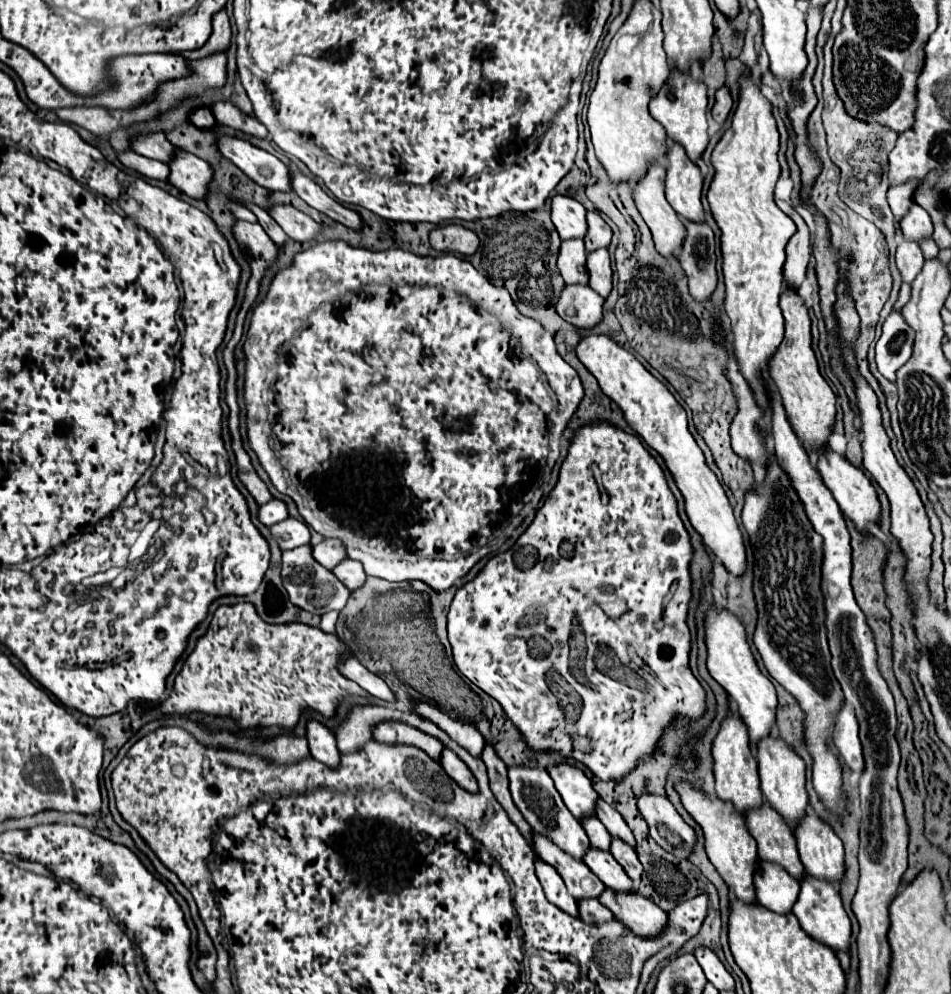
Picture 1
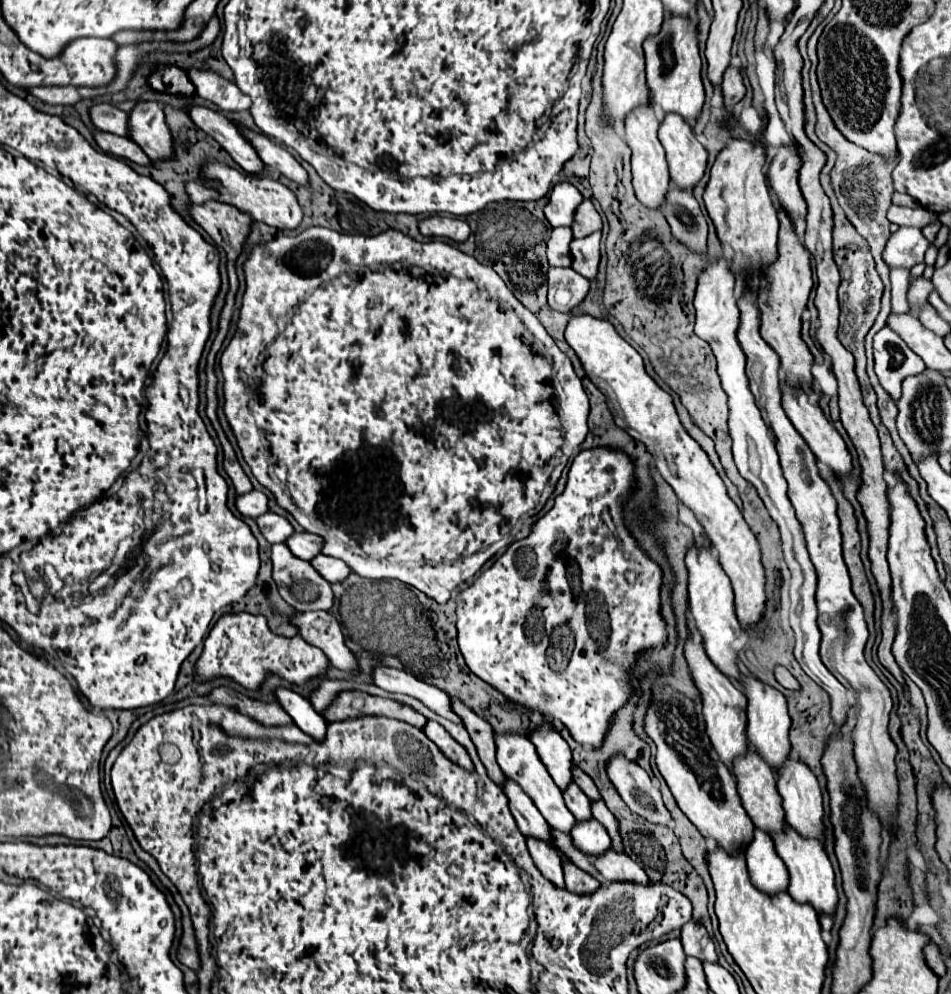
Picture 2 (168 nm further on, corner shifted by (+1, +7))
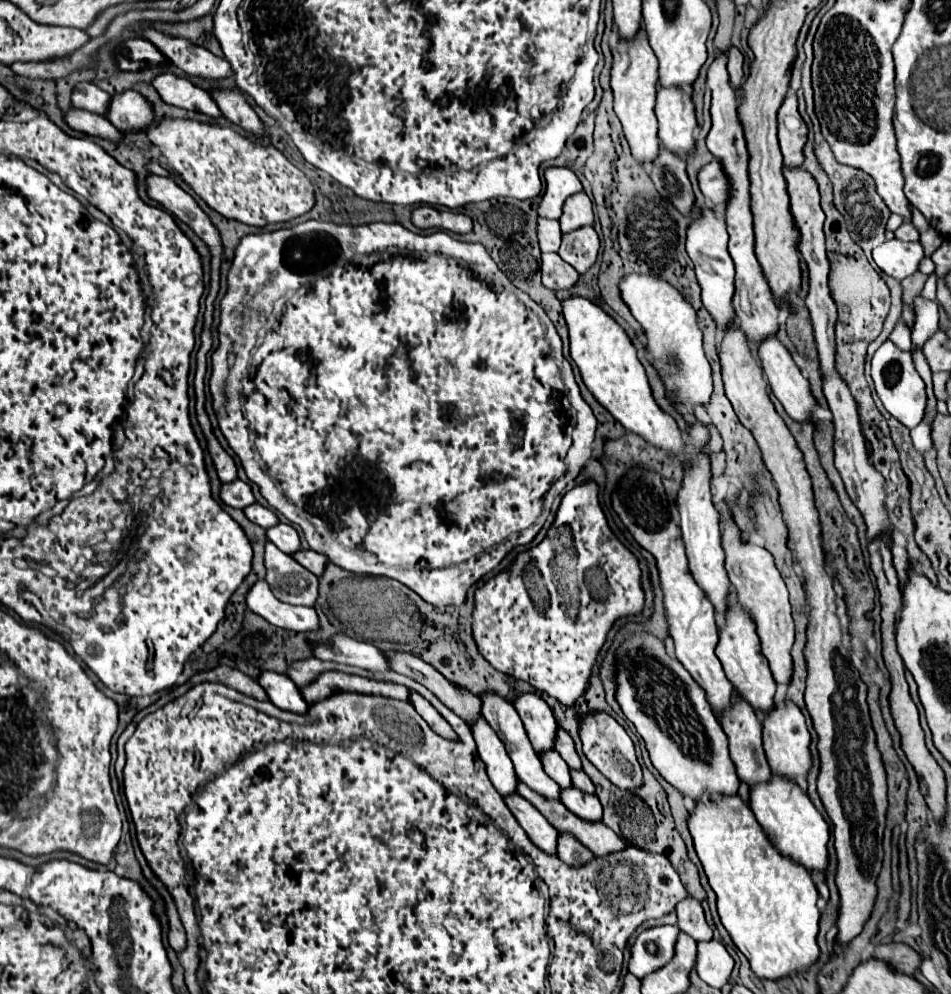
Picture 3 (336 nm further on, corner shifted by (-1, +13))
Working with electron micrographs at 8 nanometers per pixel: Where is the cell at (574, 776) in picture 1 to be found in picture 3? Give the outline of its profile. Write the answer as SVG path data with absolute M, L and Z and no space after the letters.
M522 694L514 700L514 708L524 722L526 734L538 754L554 750L558 724L550 706L536 694Z

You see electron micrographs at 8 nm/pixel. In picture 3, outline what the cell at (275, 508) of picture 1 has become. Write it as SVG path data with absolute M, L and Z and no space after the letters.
M234 480L234 482L230 482L230 484L224 484L222 490L220 490L220 498L222 498L228 506L240 508L240 510L256 502L250 484L246 484L246 482L242 482L242 480Z

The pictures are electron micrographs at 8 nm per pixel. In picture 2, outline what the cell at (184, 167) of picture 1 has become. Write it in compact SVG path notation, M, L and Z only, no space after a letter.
M138 100L130 112L128 126L128 138L134 140L150 160L164 160L172 156L172 136L158 102Z

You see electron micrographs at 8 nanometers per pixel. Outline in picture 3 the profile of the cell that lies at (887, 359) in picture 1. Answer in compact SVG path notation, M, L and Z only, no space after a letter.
M886 340L872 356L872 380L884 408L894 418L898 418L908 428L914 428L922 422L926 408L926 384L920 378L910 352L900 350L892 340Z

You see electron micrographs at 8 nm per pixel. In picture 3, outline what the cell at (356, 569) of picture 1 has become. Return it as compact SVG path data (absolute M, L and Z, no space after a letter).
M300 550L294 554L294 558L306 566L310 572L314 572L316 576L322 576L322 572L326 570L326 566L330 564L330 560L324 554L318 554L314 550Z

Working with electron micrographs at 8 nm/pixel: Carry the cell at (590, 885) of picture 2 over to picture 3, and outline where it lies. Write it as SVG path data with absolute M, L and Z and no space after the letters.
M560 834L558 858L568 866L586 866L594 860L594 854L588 848L582 848L582 844L578 844L578 840L574 840L572 836Z

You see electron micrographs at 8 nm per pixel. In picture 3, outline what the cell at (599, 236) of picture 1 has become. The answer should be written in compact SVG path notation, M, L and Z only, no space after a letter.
M586 192L570 196L560 216L562 232L572 232L572 230L578 230L582 226L592 226L592 224L594 224L594 210L592 210L592 200L586 196Z

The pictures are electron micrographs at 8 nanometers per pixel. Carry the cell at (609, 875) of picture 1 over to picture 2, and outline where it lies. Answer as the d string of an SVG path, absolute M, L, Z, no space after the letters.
M592 818L592 822L576 822L572 828L574 844L586 854L602 854L610 848L610 838L604 826Z

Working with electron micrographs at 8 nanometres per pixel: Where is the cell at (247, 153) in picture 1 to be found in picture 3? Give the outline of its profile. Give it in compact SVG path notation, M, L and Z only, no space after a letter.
M160 74L158 78L154 78L152 86L162 96L162 100L172 104L172 106L202 112L202 114L208 114L212 118L222 116L214 98L206 90L194 86L186 78L178 78L174 74Z

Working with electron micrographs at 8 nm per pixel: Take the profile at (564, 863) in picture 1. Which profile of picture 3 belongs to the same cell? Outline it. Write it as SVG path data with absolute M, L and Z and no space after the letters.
M484 718L474 722L470 728L472 728L474 740L478 744L478 754L484 760L490 782L494 784L498 794L504 798L516 794L518 776L514 772L512 760L502 744L502 740L496 736L496 732L490 728L490 724L486 724Z

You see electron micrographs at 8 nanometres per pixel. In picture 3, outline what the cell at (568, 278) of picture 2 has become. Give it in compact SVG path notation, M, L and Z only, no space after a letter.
M542 254L542 284L552 290L568 290L578 282L580 274L558 254Z

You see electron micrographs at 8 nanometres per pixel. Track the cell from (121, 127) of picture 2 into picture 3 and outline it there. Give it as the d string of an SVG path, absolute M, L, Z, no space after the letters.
M82 82L72 92L72 106L98 116L106 116L110 110L110 94L100 90L96 84Z

